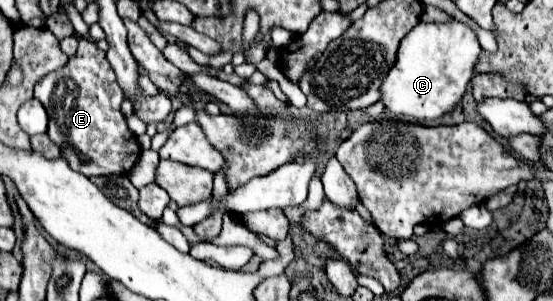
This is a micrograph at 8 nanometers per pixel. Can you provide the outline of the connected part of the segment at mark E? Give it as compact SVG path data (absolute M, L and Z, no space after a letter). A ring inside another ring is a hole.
M81 39L79 41L79 49L73 57L69 57L69 61L59 67L53 73L47 73L39 85L35 85L35 99L43 103L43 107L47 109L49 115L49 137L51 141L55 141L61 149L61 153L69 159L71 169L93 177L93 173L97 175L113 175L113 173L129 173L135 165L135 161L139 159L139 143L137 137L129 131L127 121L121 113L121 103L123 103L123 91L119 89L119 83L115 81L115 73L111 69L111 65L105 59L105 51L97 49L93 43Z

